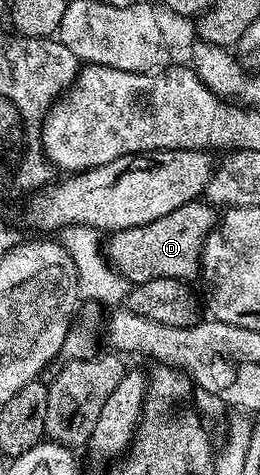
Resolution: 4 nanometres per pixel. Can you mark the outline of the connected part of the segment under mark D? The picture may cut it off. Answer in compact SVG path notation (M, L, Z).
M197 200L174 208L170 216L142 224L138 228L126 228L115 231L108 244L106 254L116 273L131 284L149 281L151 278L178 278L192 280L201 273L200 257L204 251L204 242L208 233L218 225L218 214L207 201Z

